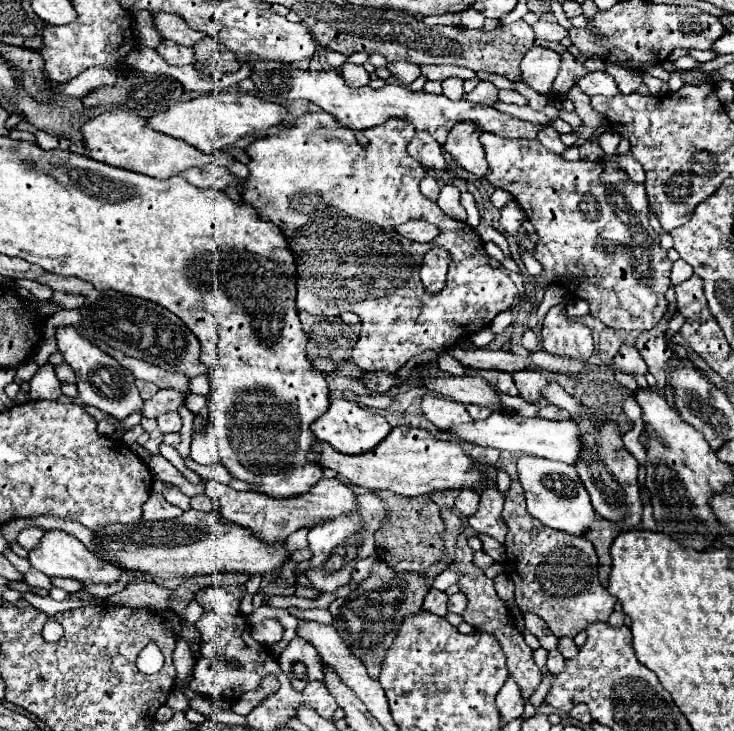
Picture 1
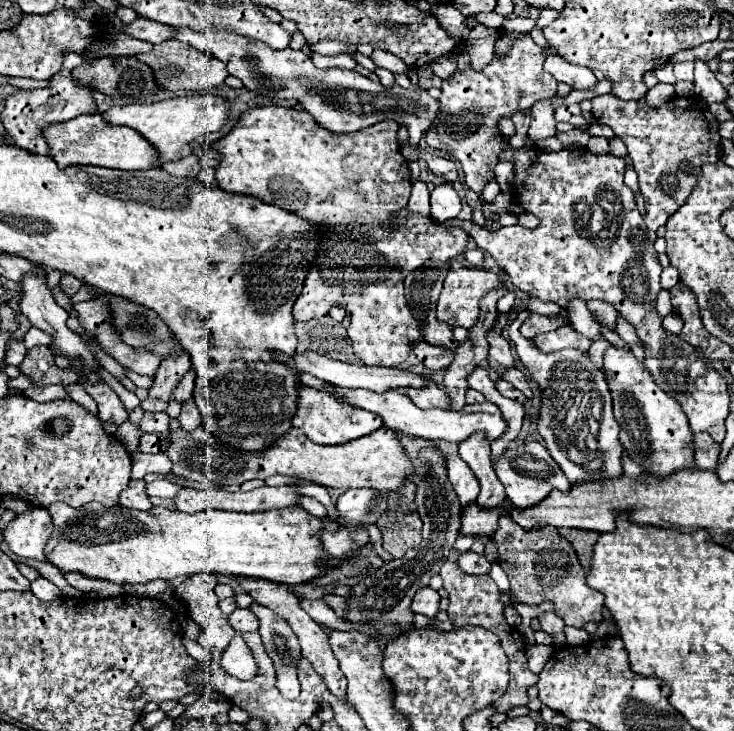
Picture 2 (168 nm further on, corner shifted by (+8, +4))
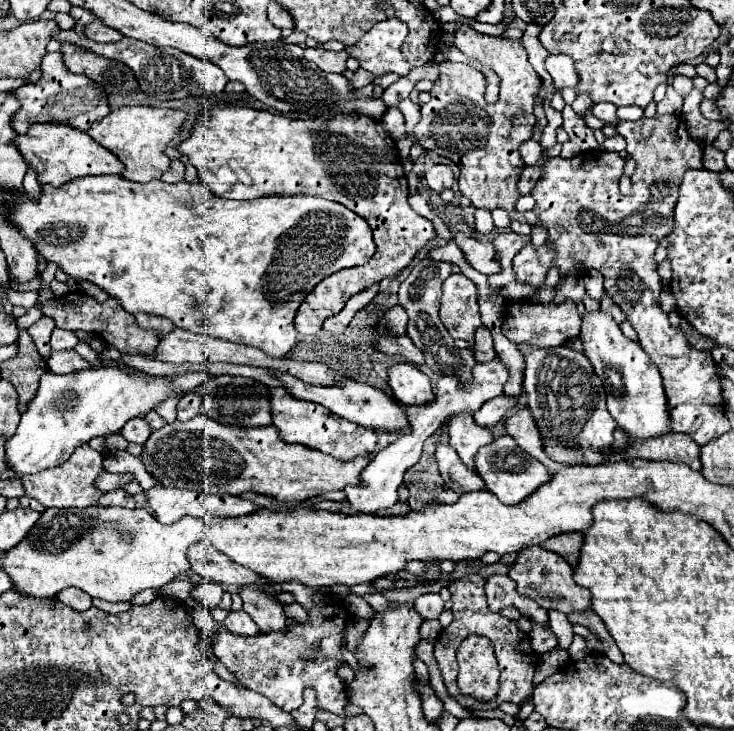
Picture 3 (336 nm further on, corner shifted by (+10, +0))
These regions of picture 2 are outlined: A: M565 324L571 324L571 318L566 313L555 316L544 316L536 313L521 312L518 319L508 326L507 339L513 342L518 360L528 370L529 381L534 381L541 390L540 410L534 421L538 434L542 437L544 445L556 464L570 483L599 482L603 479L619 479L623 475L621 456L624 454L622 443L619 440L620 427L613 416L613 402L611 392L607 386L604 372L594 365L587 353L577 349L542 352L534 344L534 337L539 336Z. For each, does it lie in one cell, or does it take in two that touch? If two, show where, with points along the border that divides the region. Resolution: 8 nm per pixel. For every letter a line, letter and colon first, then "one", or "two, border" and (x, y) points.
A: two, border (530, 313), (520, 323), (518, 329), (524, 336), (532, 339)

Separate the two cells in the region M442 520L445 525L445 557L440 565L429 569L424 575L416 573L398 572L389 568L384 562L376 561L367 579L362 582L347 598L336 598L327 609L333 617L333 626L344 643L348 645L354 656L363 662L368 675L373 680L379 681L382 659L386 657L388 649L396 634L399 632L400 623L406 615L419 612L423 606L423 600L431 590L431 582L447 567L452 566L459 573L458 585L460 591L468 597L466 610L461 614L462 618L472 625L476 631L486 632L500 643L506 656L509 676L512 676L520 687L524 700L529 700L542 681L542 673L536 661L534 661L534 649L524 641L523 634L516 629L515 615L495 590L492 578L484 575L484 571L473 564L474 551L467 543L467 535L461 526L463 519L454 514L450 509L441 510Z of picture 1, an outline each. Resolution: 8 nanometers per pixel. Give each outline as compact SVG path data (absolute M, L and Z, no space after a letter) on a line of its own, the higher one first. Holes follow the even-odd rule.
M442 509L441 516L445 525L446 555L440 565L429 569L424 575L417 575L416 573L398 572L378 560L373 564L368 578L350 596L336 598L327 609L332 614L334 628L340 633L340 637L351 649L352 654L363 662L368 675L371 675L373 680L379 681L382 659L386 657L390 645L395 640L402 619L422 609L423 600L427 592L431 590L434 577L452 566L455 558L456 537L465 531L461 526L463 519L450 509Z
M465 532L460 533L456 537L455 558L452 561L452 567L459 573L457 583L460 586L460 591L464 592L468 597L468 605L461 614L462 618L466 623L472 625L476 631L486 632L500 643L506 656L509 676L516 680L524 700L529 700L543 677L540 668L534 661L534 649L528 646L524 641L523 634L516 629L516 620L514 620L516 614L509 611L509 608L505 606L498 593L496 593L493 579L486 577L484 571L473 564L473 554L474 551L471 550L467 543L467 535Z

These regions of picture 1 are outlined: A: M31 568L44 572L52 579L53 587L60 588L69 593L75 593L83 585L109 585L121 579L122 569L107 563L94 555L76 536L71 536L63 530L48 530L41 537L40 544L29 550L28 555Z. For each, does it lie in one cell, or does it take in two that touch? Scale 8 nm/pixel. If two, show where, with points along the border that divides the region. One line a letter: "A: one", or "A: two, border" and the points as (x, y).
A: two, border (52, 579), (55, 576), (69, 577), (77, 579), (83, 584)

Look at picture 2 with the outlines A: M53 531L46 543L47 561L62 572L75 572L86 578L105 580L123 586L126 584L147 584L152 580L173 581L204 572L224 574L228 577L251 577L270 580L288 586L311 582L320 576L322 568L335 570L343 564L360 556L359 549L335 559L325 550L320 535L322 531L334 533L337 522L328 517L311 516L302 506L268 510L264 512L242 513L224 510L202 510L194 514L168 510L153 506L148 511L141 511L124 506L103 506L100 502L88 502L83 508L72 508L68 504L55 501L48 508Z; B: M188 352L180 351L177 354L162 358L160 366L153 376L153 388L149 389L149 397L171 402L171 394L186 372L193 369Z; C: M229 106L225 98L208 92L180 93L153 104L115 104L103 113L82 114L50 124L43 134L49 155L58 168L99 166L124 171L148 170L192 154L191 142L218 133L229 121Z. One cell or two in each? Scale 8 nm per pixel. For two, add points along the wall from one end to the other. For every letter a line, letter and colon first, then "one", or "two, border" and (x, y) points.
A: one
B: one
C: two, border (102, 113), (101, 117), (111, 125), (126, 125), (139, 133), (155, 149), (159, 165)

